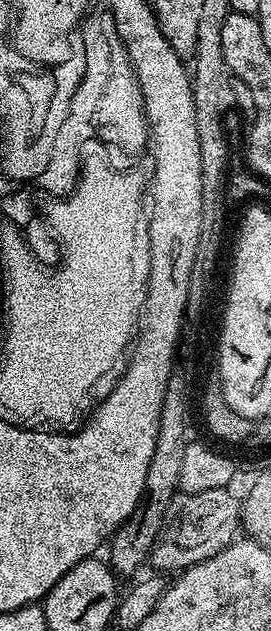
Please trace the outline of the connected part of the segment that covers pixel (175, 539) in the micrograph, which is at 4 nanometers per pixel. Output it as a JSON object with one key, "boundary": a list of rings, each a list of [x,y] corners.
{"boundary":[[[218,488],[200,492],[180,491],[173,498],[173,502],[169,502],[163,531],[151,551],[150,567],[155,567],[152,569],[163,574],[178,574],[184,568],[197,566],[197,562],[205,562],[213,558],[213,554],[229,547],[240,528],[241,500],[240,497],[235,497],[231,490]]]}

